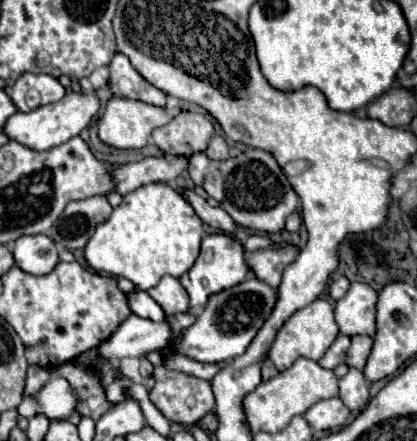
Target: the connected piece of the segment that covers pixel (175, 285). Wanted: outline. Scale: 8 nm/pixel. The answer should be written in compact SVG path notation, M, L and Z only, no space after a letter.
M164 276L158 286L150 288L148 294L162 306L162 310L172 316L188 310L188 292L182 288L180 280L174 276Z

